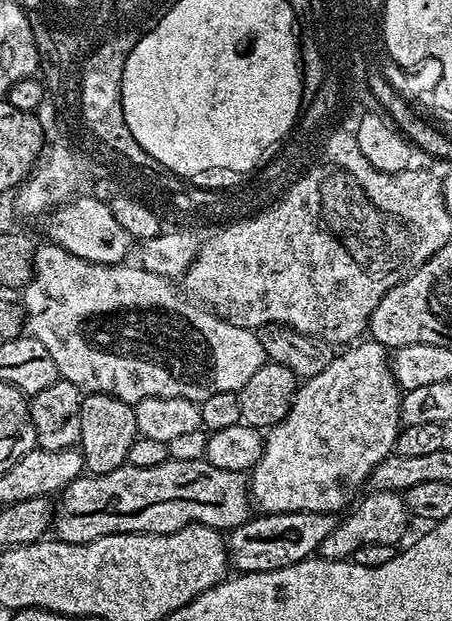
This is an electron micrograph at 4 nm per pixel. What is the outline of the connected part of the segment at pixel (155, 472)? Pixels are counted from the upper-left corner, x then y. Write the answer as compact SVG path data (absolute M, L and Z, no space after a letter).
M165 461L160 467L121 465L116 471L77 477L56 501L52 533L59 541L88 543L113 533L175 533L189 525L207 525L231 531L252 517L252 498L247 478L236 471L220 471L201 461Z

